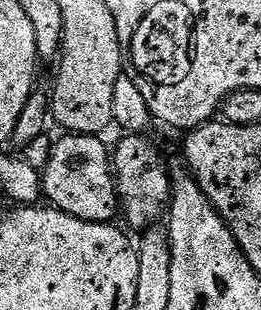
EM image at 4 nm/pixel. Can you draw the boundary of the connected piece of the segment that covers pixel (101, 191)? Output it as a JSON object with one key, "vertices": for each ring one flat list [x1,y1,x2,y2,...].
{"vertices":[[66,133,53,144,45,170,41,172,45,198,59,211,80,221,113,224,120,215,118,188,112,170,112,155,97,135]]}

